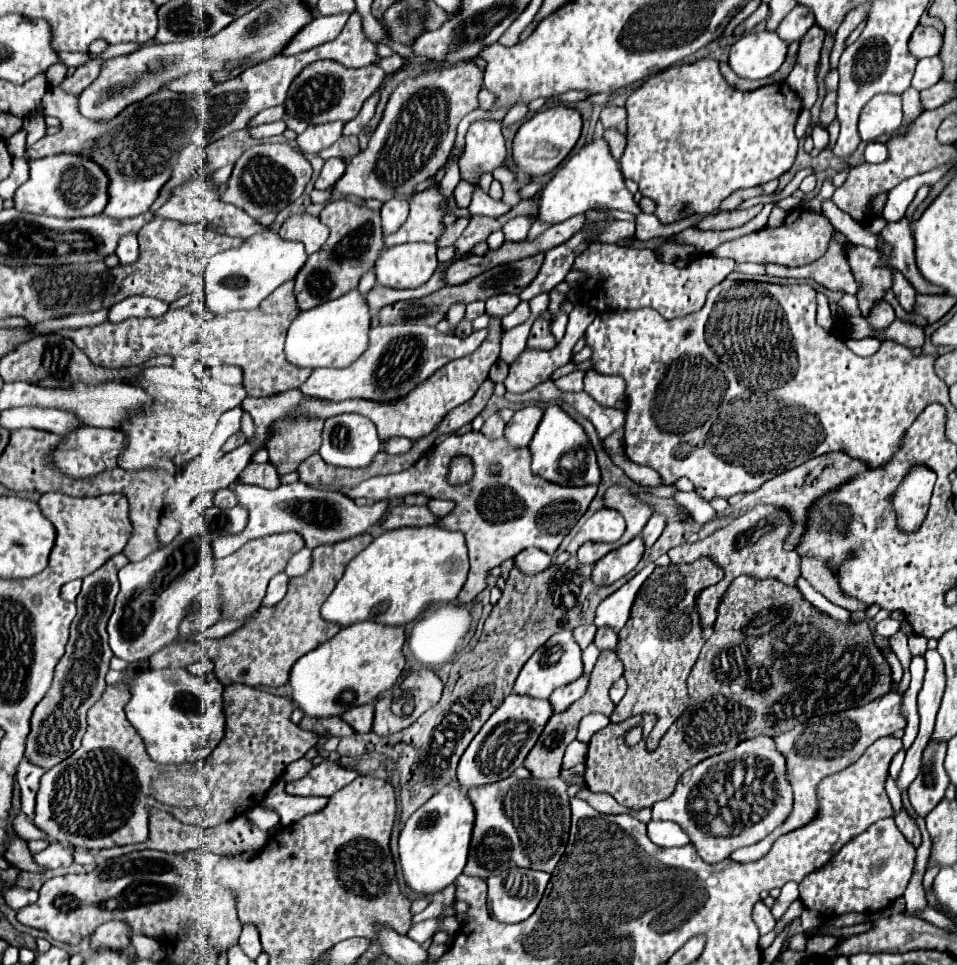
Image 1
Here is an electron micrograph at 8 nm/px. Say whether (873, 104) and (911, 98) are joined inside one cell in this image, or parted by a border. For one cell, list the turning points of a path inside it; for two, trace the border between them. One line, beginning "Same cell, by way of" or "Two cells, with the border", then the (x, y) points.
Two cells, with the border (875, 142), (876, 139), (880, 138), (880, 135), (891, 134), (895, 132), (897, 128), (900, 127), (901, 120), (903, 119), (901, 94)

